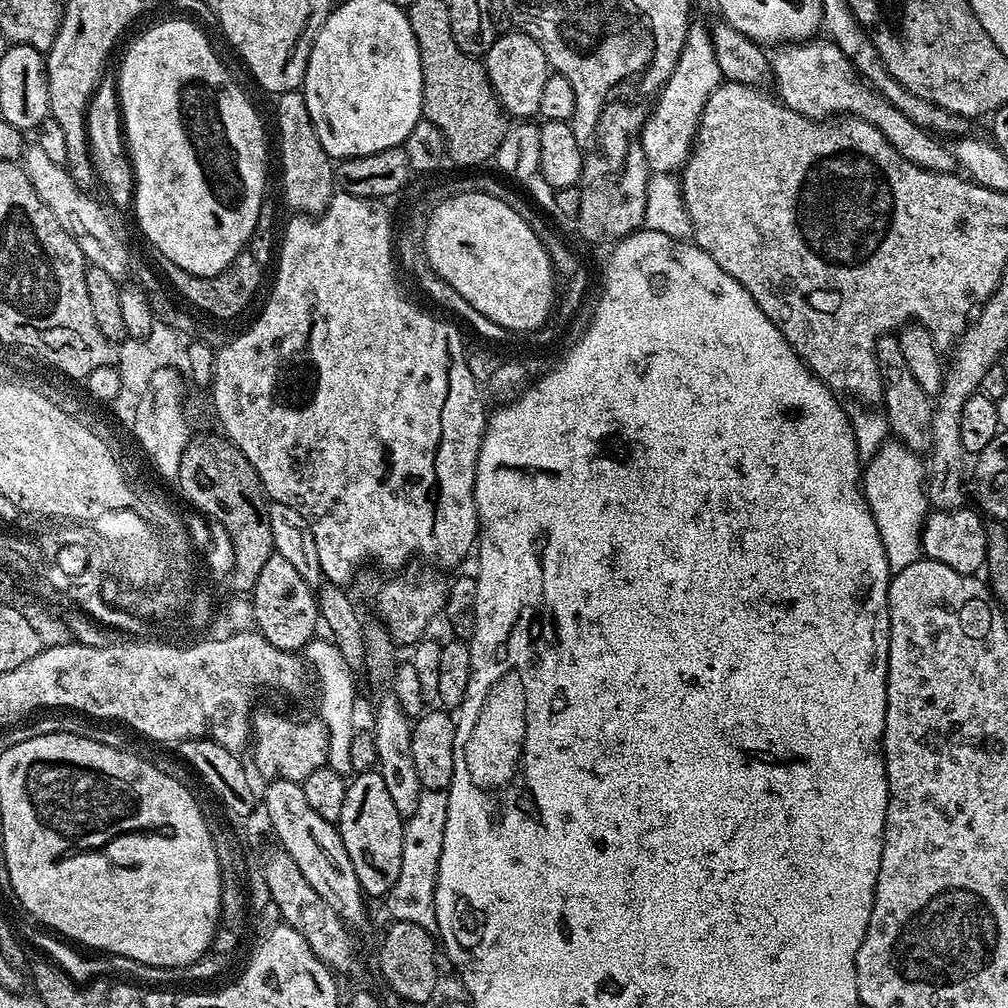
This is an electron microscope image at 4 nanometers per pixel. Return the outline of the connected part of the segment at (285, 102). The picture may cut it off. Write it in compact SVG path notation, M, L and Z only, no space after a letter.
M297 90L295 92L282 92L279 93L278 99L280 100L276 104L276 124L280 127L280 164L284 167L284 200L293 209L291 210L296 214L319 214L323 212L327 204L332 201L334 195L334 164L333 161L326 154L326 150L322 146L322 142L318 142L318 134L314 130L312 125L312 119L310 114L306 110L306 102L304 101L303 91Z

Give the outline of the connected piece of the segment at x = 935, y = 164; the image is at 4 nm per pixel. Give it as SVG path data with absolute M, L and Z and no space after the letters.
M809 38L799 42L781 42L771 49L774 92L781 104L812 120L835 117L837 114L857 116L870 122L904 158L935 172L953 171L951 151L939 144L931 131L918 127L906 114L902 114L875 88L867 86L853 68L852 63L827 38Z

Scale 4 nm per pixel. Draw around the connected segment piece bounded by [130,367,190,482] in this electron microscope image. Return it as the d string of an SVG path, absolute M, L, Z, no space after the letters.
M175 367L162 368L149 380L146 390L150 390L150 400L154 400L154 388L156 398L160 402L168 402L166 406L144 406L143 402L138 403L134 414L134 422L131 431L136 432L136 440L148 451L152 464L170 482L176 480L176 475L182 462L182 450L186 450L190 439L188 433L188 420L184 417L184 380L179 376Z

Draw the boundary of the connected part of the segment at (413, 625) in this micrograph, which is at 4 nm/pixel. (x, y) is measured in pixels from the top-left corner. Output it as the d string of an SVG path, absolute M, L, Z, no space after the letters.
M408 566L403 569L402 574L397 580L388 580L380 588L380 593L376 596L376 612L380 615L379 623L382 625L393 645L408 644L407 646L415 646L425 639L428 627L432 624L432 619L435 616L439 617L443 613L446 606L446 598L448 597L449 577L443 571L433 571L431 567L420 566L424 568L412 568L416 566Z

